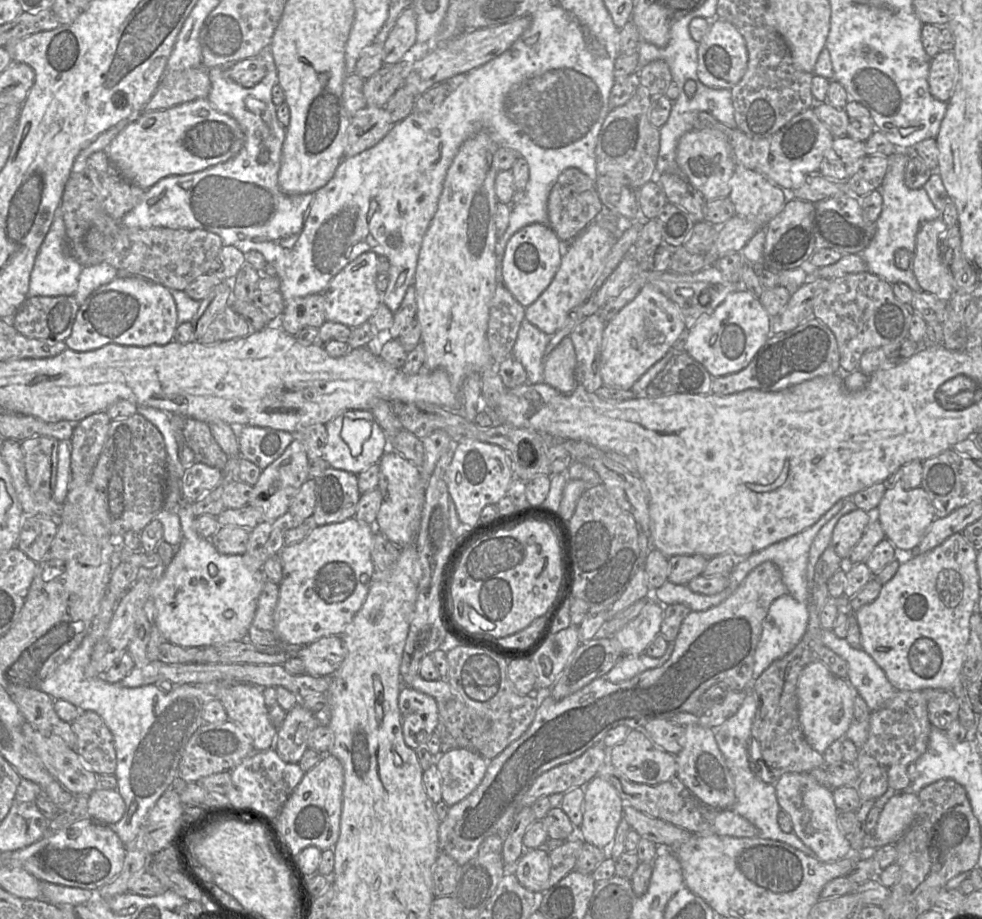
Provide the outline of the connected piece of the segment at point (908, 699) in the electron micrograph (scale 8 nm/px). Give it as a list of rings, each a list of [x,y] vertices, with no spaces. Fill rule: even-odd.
[[[897,690],[884,708],[871,712],[868,739],[853,763],[861,775],[869,768],[883,766],[888,773],[888,788],[901,791],[911,784],[907,774],[908,765],[925,753],[932,729],[925,693],[925,690]]]

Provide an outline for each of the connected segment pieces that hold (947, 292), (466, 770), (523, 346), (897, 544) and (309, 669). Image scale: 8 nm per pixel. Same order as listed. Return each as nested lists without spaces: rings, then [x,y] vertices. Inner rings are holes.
[[[942,218],[925,222],[916,236],[912,271],[923,291],[948,301],[955,293],[951,269],[941,257],[941,238],[948,229]]]
[[[455,748],[437,757],[442,801],[449,806],[470,795],[481,783],[488,761],[477,752]]]
[[[523,320],[513,347],[512,357],[518,360],[527,373],[527,384],[544,383],[543,362],[550,335]]]
[[[888,486],[878,510],[878,520],[885,538],[899,553],[914,553],[936,518],[931,499],[922,487],[905,490],[900,486]]]
[[[340,635],[322,637],[301,646],[295,653],[304,664],[306,674],[330,676],[342,664],[347,655]]]

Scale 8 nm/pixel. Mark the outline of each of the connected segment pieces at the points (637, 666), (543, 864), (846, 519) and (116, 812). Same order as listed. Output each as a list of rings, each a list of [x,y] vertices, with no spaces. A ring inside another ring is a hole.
[[[674,641],[668,643],[668,647],[663,656],[652,658],[645,653],[639,655],[625,655],[616,665],[603,676],[612,683],[619,683],[629,680],[642,672],[653,669],[664,664],[671,656],[674,649]]]
[[[543,848],[525,850],[515,865],[506,873],[513,873],[528,890],[540,894],[550,874],[550,858]]]
[[[861,509],[839,519],[834,527],[830,545],[841,559],[848,560],[851,550],[861,539],[870,520],[870,515]]]
[[[96,789],[88,796],[87,817],[112,825],[121,820],[126,810],[125,802],[117,790]]]

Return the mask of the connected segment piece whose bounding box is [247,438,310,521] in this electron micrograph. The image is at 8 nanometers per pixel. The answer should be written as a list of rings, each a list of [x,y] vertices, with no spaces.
[[[295,439],[283,454],[262,470],[258,481],[253,485],[249,504],[262,512],[263,521],[271,521],[289,511],[292,499],[297,495],[304,482],[309,479],[310,460],[299,439]]]

